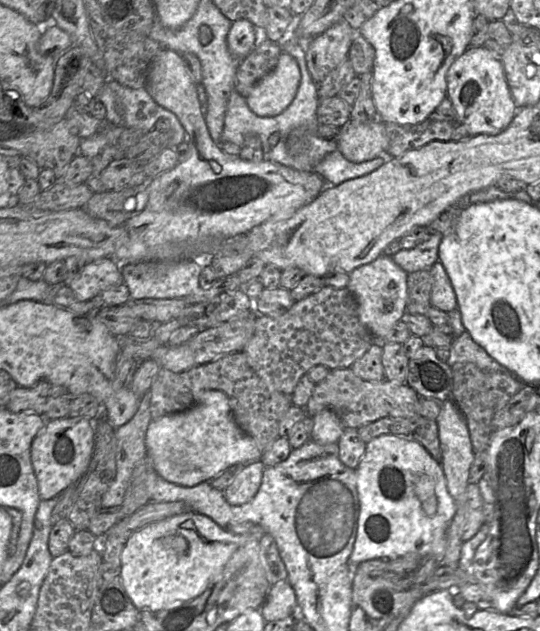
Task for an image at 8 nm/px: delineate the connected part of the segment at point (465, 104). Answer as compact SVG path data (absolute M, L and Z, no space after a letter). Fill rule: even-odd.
M470 46L447 71L447 97L453 104L458 123L463 124L473 136L501 133L510 125L518 110L511 96L500 57L485 46Z

